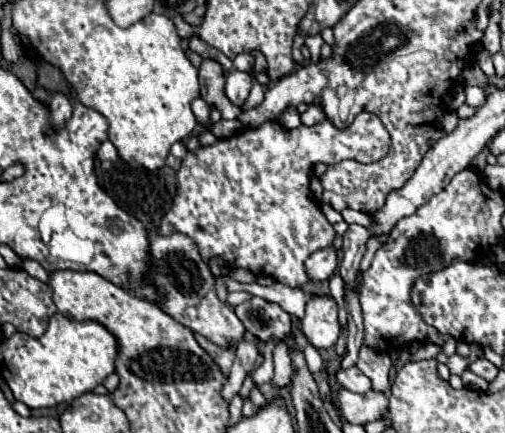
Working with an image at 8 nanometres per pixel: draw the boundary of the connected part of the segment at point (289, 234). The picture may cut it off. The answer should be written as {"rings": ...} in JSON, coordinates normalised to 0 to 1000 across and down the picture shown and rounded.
{"rings":[[[713,259],[685,296],[665,296],[650,273],[622,291],[594,286],[590,296],[562,296],[550,282],[523,282],[511,296],[483,296],[479,305],[428,323],[420,337],[396,337],[360,365],[352,393],[352,434],[337,485],[325,494],[313,540],[360,536],[380,550],[408,605],[440,596],[451,619],[483,619],[507,637],[539,637],[566,661],[598,661],[610,651],[602,600],[646,568],[657,568],[661,527],[634,485],[634,471],[614,443],[618,383],[630,374],[665,379],[685,365],[709,374],[745,374],[768,356],[772,309],[745,263]]]}

